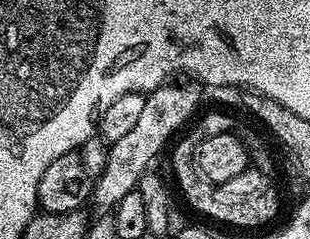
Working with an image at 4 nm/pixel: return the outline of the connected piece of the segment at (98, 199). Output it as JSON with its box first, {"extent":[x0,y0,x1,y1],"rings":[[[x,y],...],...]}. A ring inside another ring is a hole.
{"extent":[92,79,204,211],"rings":[[[193,79],[178,80],[145,94],[144,112],[140,115],[136,127],[132,127],[132,131],[128,131],[110,145],[108,163],[104,163],[104,171],[92,185],[92,205],[95,205],[98,211],[113,210],[114,205],[120,203],[120,199],[124,199],[124,195],[135,192],[138,180],[153,166],[150,164],[157,159],[158,152],[171,144],[170,136],[186,120],[189,122],[199,112],[198,100],[204,92],[203,86]]]}

